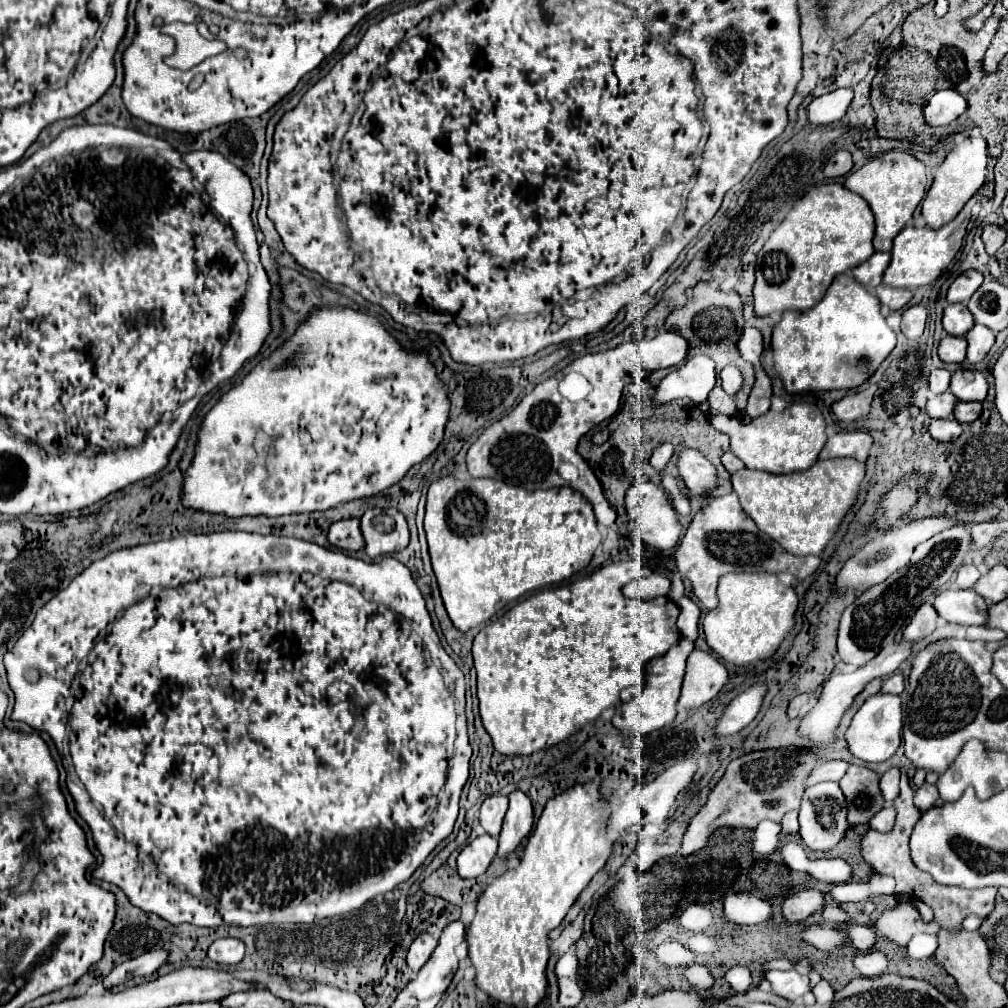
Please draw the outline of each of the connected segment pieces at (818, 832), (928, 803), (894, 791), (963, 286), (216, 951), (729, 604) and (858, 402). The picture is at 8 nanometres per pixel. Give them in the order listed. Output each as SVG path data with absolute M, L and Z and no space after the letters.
M816 783L804 791L804 799L800 805L800 837L804 845L812 851L830 851L844 839L848 825L848 803L844 801L844 793L838 783Z
M924 783L920 789L916 789L914 805L916 805L920 811L928 811L930 807L934 807L936 801L938 801L938 789L936 789L934 785Z
M888 769L884 775L882 775L882 781L880 781L880 789L882 789L882 795L886 797L888 803L892 803L896 797L898 797L898 787L900 783L900 769Z
M968 269L964 271L960 277L956 277L956 281L950 285L948 289L948 303L966 303L970 301L970 297L976 293L976 289L982 285L984 277L980 271L976 269Z
M224 937L208 947L208 959L218 965L236 965L244 957L244 943L234 937Z
M728 573L718 581L718 607L704 617L708 647L730 665L752 665L776 653L794 629L798 595L772 573Z
M868 387L860 393L854 393L854 395L846 395L844 399L840 399L838 403L832 405L832 411L834 415L844 421L844 423L850 423L850 421L856 421L860 417L866 417L868 415L868 409L870 409L870 403L872 403L872 397L874 397L874 391L876 387Z

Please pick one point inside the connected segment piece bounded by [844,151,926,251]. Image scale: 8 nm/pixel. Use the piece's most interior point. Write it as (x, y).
(893, 188)

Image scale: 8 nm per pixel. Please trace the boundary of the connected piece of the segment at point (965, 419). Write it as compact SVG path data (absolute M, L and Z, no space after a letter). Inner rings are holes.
M958 403L954 409L954 415L960 423L972 423L980 417L982 403Z

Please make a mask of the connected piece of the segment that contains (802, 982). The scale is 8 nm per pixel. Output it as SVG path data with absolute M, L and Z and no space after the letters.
M770 971L766 979L772 985L772 991L788 1001L800 999L804 993L810 991L810 981L806 975L800 975L798 971Z

